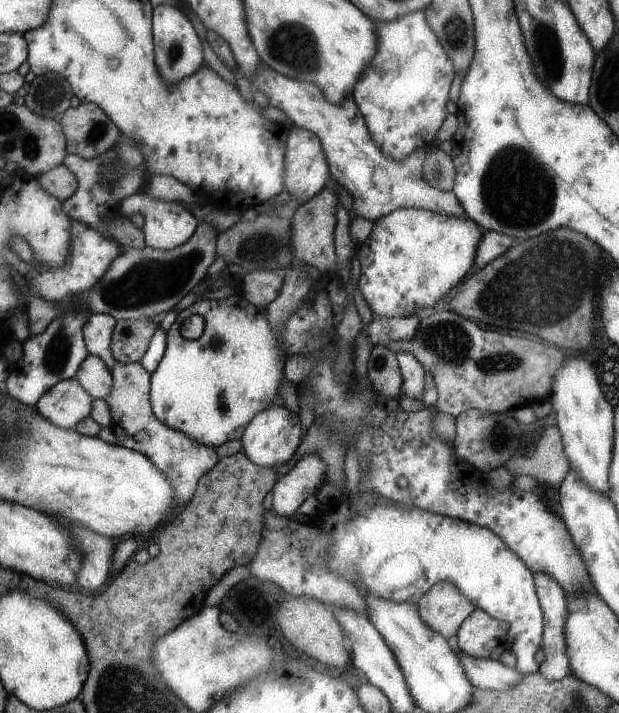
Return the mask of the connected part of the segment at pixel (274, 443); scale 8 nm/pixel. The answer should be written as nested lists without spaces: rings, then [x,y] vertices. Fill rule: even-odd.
[[[273,403],[254,416],[241,438],[246,456],[249,456],[254,464],[263,467],[276,467],[288,462],[300,446],[302,439],[298,414],[294,414],[292,410],[286,408],[286,405],[278,406]]]

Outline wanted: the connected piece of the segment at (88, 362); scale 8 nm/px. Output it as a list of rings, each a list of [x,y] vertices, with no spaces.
[[[89,355],[84,360],[73,378],[78,380],[82,388],[94,399],[105,399],[113,387],[113,374],[106,368],[104,360],[94,355]]]

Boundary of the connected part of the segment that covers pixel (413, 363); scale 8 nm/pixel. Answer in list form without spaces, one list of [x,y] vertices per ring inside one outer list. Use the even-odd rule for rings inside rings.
[[[397,352],[398,364],[404,383],[401,387],[401,396],[408,396],[412,400],[423,400],[425,391],[425,368],[417,357],[405,352]]]

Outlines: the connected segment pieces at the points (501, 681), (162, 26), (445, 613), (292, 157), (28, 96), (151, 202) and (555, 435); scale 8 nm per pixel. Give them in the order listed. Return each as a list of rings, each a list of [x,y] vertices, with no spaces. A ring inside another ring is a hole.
[[[462,650],[458,653],[465,668],[466,676],[470,677],[472,684],[479,689],[510,690],[518,682],[522,682],[525,675],[516,672],[514,668],[505,666],[500,659],[472,658],[464,654]]]
[[[153,6],[153,42],[156,45],[158,72],[161,73],[162,80],[166,80],[166,84],[178,84],[180,80],[192,76],[204,64],[200,38],[194,32],[190,20],[176,6]]]
[[[448,580],[428,588],[417,606],[426,626],[446,639],[456,635],[460,625],[476,610],[476,606]]]
[[[295,125],[290,129],[285,152],[285,178],[286,190],[290,192],[291,198],[299,203],[305,203],[308,199],[312,199],[325,188],[331,175],[329,162],[319,136]]]
[[[55,72],[35,76],[25,89],[24,105],[43,117],[59,120],[63,112],[76,103],[70,82]]]
[[[147,193],[133,194],[120,201],[118,215],[131,216],[133,214],[144,216],[142,230],[145,234],[145,243],[148,247],[156,250],[168,251],[180,247],[198,228],[196,218],[186,210],[184,204],[174,200],[158,200],[158,198],[150,197]]]
[[[558,426],[546,428],[536,446],[536,452],[528,460],[514,458],[506,466],[512,472],[512,476],[532,476],[540,480],[541,486],[554,488],[557,491],[570,468]]]

